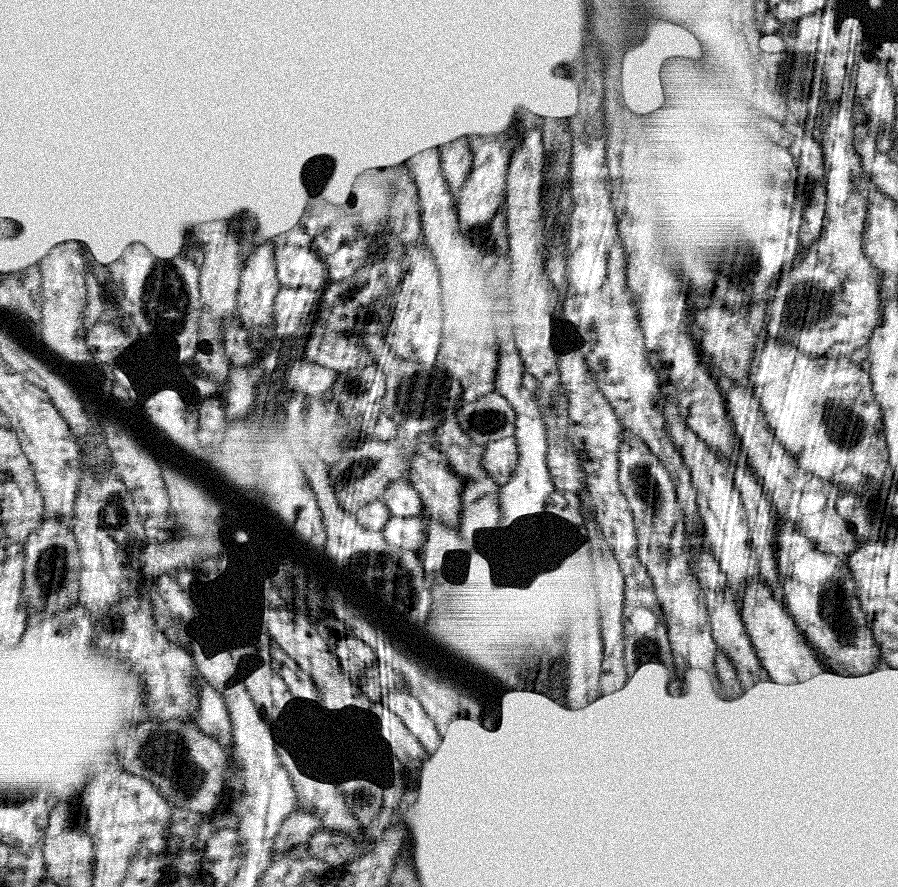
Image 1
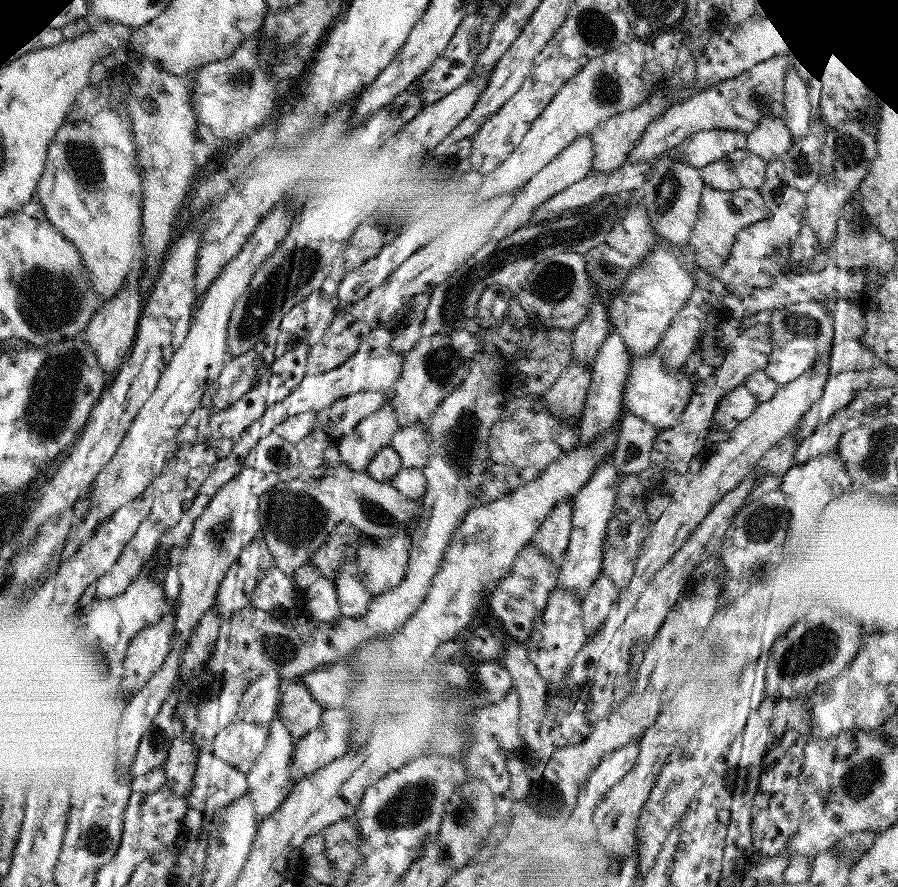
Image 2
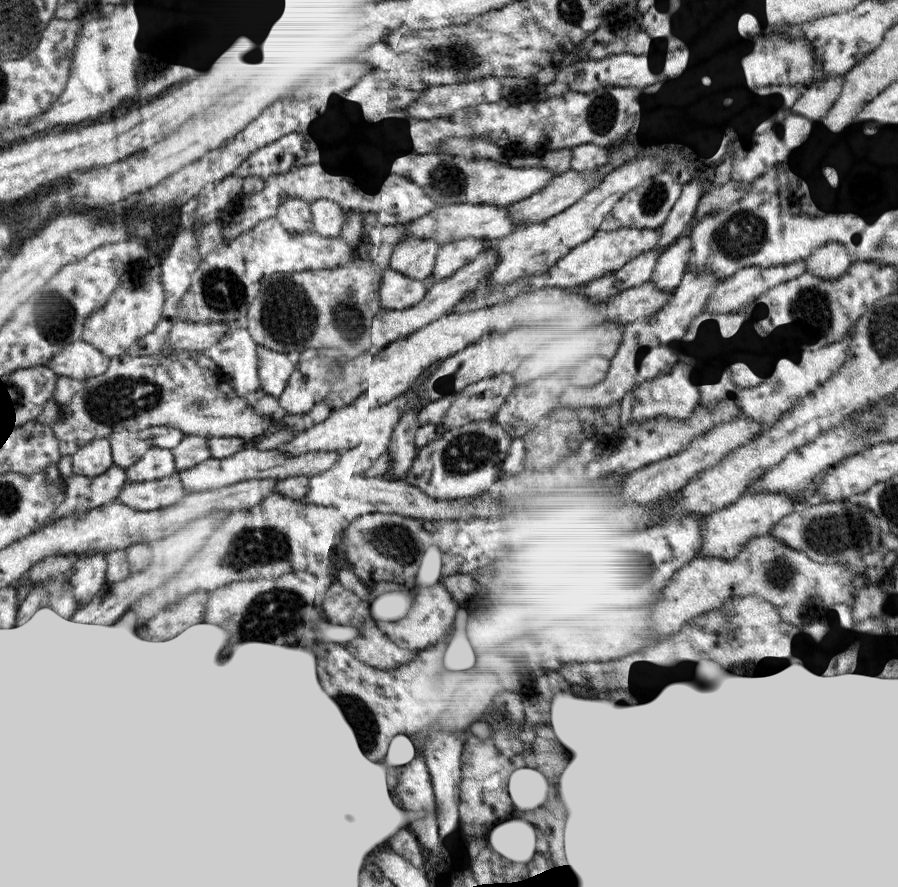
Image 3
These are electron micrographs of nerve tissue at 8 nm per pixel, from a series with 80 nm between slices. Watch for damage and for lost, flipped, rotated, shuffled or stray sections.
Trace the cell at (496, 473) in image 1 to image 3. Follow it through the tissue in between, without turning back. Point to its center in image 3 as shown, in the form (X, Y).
(325, 215)

